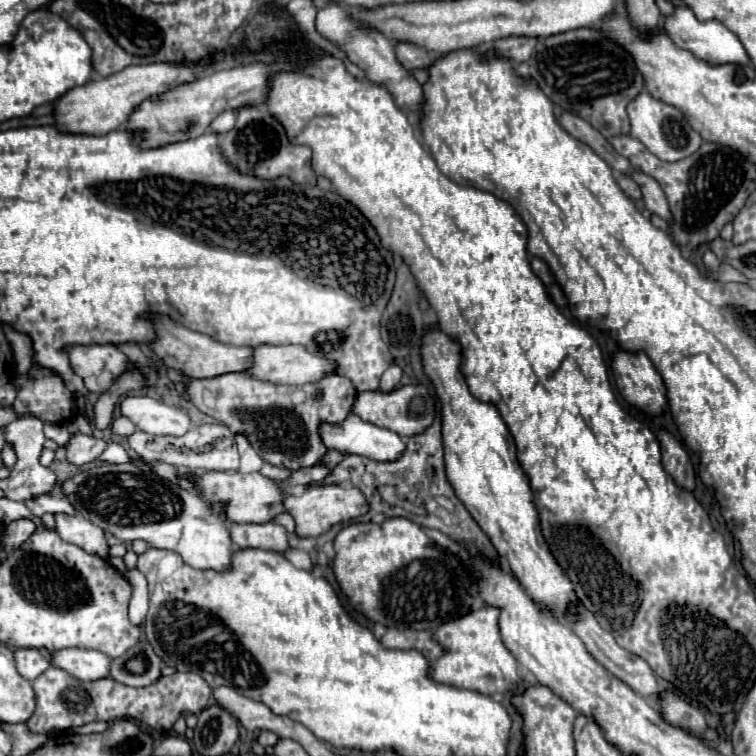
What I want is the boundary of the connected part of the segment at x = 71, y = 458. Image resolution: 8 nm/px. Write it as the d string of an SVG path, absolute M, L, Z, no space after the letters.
M82 432L70 434L68 446L66 446L66 460L74 466L84 466L84 462L94 462L106 448L106 442L100 438L86 436Z

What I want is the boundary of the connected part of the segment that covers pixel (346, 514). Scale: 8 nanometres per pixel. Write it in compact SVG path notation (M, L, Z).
M310 484L304 490L304 494L300 494L300 496L286 494L286 496L288 496L288 500L284 500L284 508L288 508L288 514L296 522L296 534L302 536L302 538L320 536L320 534L328 532L334 524L354 520L354 518L358 518L358 516L362 516L362 514L368 512L366 498L362 496L362 492L358 488L352 488L352 486Z

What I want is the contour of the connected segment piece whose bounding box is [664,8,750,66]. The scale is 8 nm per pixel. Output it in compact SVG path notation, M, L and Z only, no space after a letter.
M676 8L674 14L666 16L664 18L664 30L674 40L676 46L692 52L698 60L704 60L706 64L716 66L716 64L748 64L750 62L742 42L738 40L738 36L734 32L730 32L718 20L708 20L708 22L696 20L696 16L692 14L690 8Z

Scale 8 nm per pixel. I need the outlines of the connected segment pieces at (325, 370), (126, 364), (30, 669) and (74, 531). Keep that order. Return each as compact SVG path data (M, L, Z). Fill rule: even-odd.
M260 344L252 350L252 368L244 374L272 384L306 384L332 372L330 360L306 352L304 346Z
M76 344L68 348L68 358L70 358L72 370L84 380L90 392L106 392L112 380L132 366L130 358L124 356L112 344L92 344L92 346ZM106 376L110 376L108 382L106 382Z
M34 648L14 650L14 660L16 660L16 670L20 672L20 676L24 676L30 682L36 680L46 668L50 668L46 654L42 654L40 650L34 650Z
M54 514L54 518L56 518L56 532L62 540L84 548L88 554L108 558L108 544L102 528L80 516Z

